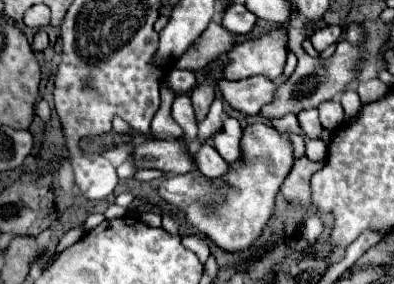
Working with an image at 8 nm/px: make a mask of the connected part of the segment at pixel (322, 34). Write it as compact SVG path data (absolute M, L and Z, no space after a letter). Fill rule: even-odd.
M324 26L324 28L316 30L316 32L310 36L310 42L312 42L312 46L314 46L318 52L322 52L322 50L326 50L330 44L338 42L340 36L342 36L342 28L340 28L340 26Z

